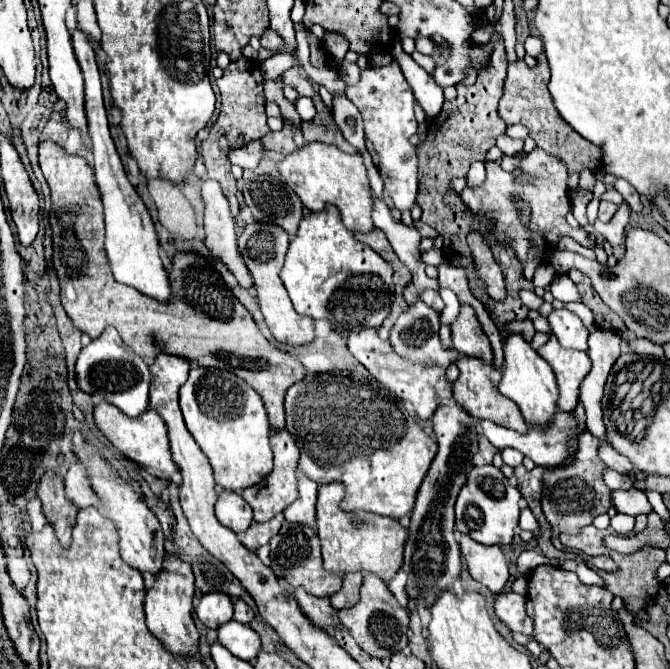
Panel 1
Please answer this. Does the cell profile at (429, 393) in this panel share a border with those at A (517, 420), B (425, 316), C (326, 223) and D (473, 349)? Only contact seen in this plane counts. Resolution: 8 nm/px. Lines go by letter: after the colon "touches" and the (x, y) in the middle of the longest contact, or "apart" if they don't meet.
A: touches (452, 391)
B: touches (410, 361)
C: touches (361, 329)
D: apart

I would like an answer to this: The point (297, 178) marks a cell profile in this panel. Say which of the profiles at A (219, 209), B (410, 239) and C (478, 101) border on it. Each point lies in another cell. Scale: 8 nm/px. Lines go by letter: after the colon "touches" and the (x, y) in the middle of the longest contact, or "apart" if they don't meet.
A: apart
B: touches (372, 210)
C: apart

